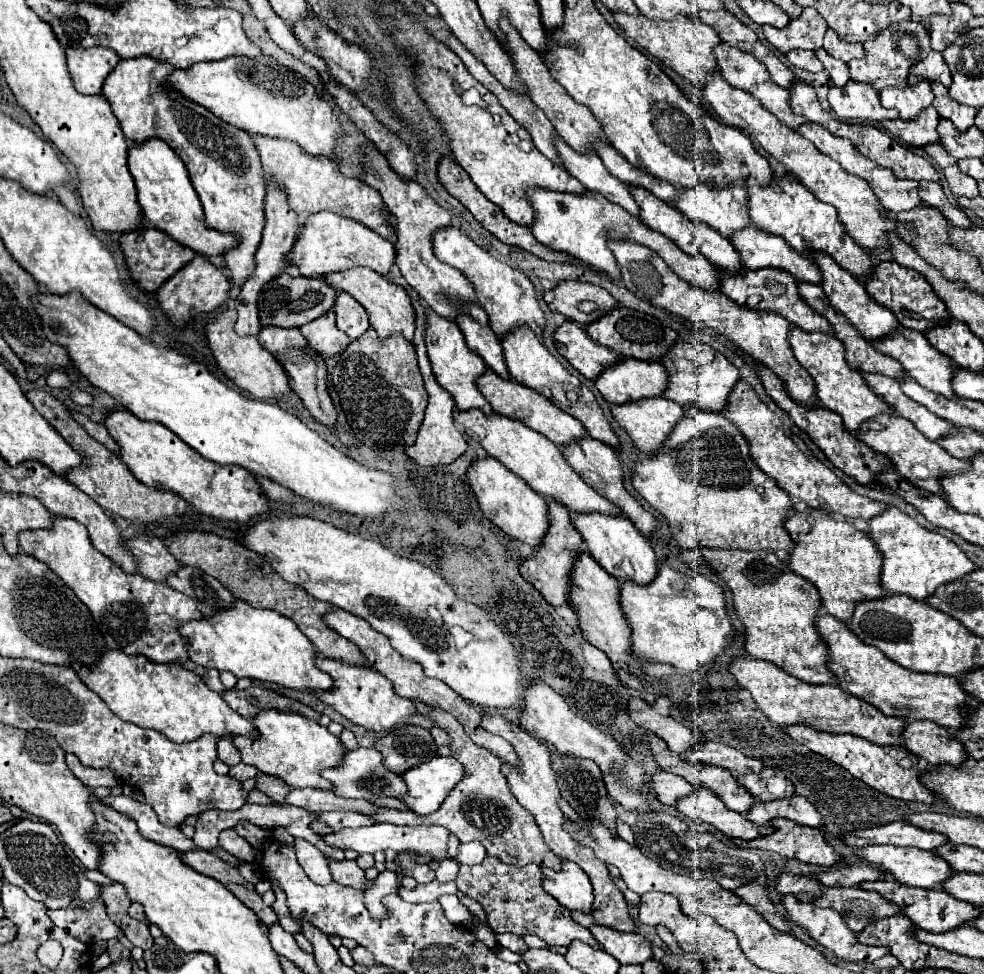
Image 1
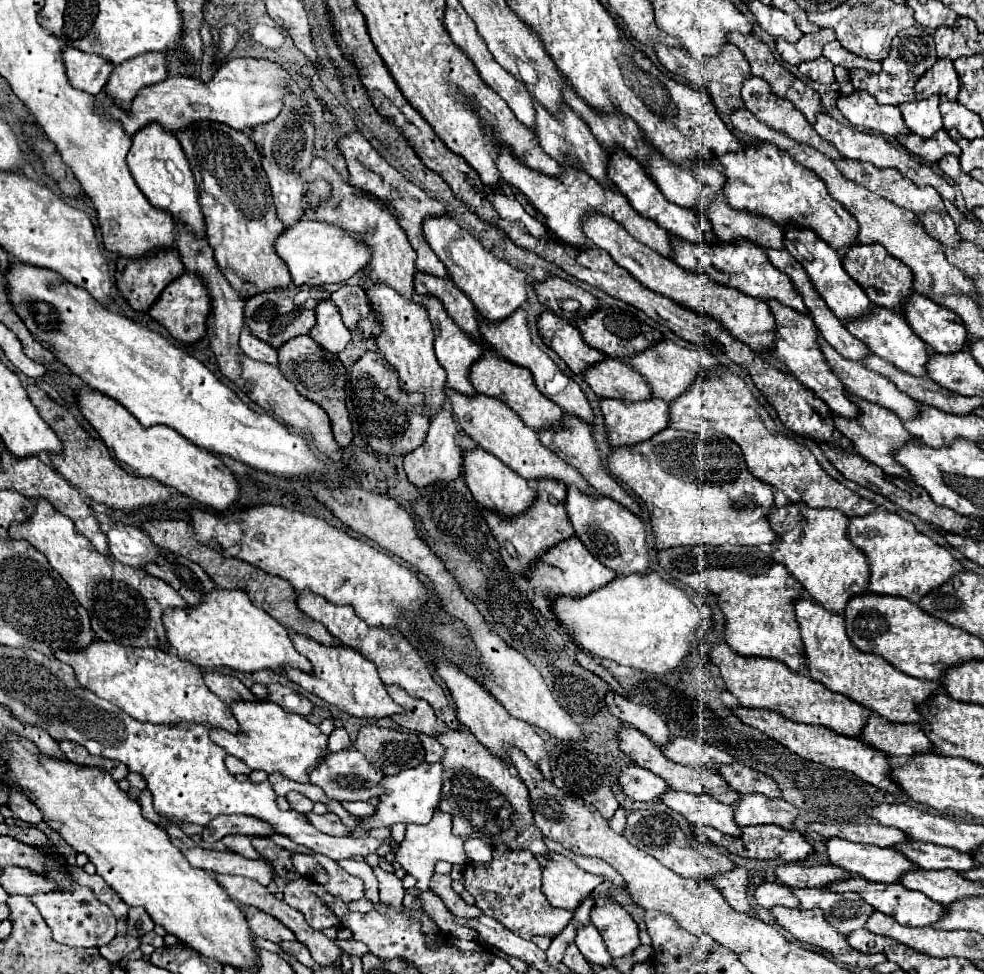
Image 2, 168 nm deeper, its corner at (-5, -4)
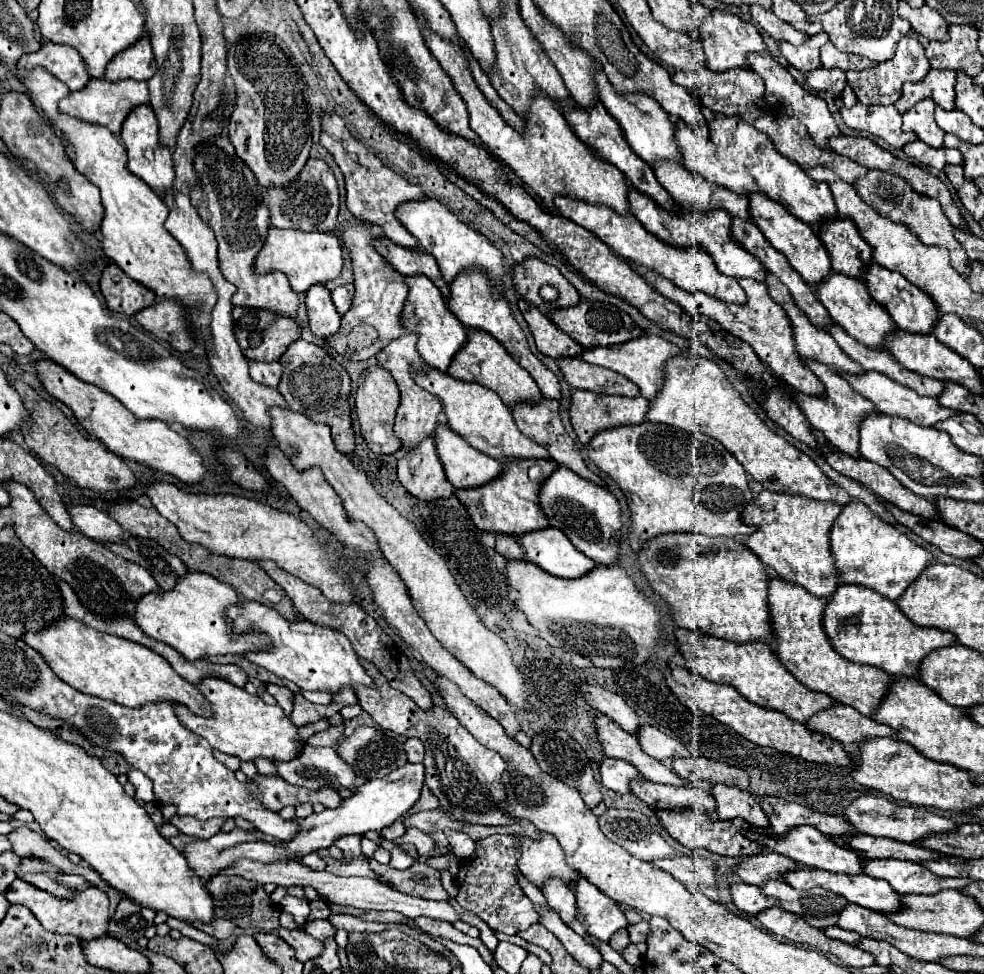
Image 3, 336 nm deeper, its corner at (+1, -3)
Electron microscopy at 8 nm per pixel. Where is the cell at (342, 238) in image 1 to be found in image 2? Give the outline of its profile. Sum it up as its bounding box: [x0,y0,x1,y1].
[274,220,370,286]

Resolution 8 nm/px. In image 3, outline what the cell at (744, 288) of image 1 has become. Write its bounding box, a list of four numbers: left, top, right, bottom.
[630,187,768,283]

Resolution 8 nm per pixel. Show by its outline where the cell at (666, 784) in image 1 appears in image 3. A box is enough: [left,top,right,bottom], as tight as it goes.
[600,757,640,795]

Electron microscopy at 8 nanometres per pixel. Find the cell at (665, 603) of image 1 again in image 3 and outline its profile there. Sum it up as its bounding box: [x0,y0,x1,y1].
[506,561,662,667]

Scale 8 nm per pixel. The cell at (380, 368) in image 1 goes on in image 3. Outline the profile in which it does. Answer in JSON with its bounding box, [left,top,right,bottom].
[356,365,402,455]

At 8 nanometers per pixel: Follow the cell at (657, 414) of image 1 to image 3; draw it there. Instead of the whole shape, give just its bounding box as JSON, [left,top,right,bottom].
[570,391,650,445]

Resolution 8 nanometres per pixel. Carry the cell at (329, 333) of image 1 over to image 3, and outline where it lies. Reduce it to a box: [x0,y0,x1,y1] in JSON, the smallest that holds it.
[306,285,340,339]

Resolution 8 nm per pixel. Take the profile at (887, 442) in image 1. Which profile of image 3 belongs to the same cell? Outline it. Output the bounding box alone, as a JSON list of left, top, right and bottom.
[796,361,876,457]

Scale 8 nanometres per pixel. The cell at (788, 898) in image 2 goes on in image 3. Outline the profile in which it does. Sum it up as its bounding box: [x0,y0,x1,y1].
[730,883,776,915]

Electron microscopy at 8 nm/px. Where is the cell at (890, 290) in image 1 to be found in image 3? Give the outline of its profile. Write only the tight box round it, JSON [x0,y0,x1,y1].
[818,219,872,279]

